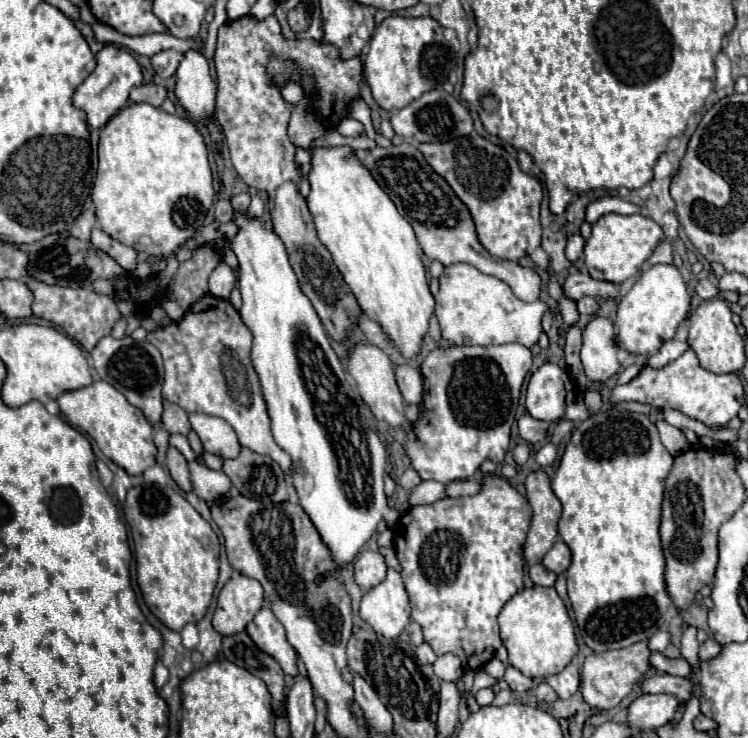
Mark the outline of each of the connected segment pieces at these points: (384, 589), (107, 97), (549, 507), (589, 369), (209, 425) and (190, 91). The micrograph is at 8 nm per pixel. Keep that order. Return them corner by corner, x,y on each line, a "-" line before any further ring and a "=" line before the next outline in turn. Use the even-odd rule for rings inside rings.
388,569
386,579
362,597
360,617
388,639
396,639
404,633
410,623
410,603
398,571
=
106,45
102,51
98,51
96,61
98,61
96,69
86,77
86,81
74,93
74,107
86,113
88,125
94,129
104,127
108,119
114,117
116,111
128,103
130,89
142,83
142,69
138,61
132,57
130,51
120,49
118,45
=
534,471
526,479
526,497
532,507
530,531
524,543
524,559
528,565
542,561
548,549
558,539
558,519
562,503
550,487
550,477
544,471
=
596,317
582,331
582,365
590,381
608,381
620,371
616,333
610,319
=
190,413
190,425
202,439
202,445
208,453
214,453
222,459
238,457
238,437
224,419
=
186,51
176,71
176,97
184,109
198,119
208,123
216,107
216,83
210,75
210,65
198,51

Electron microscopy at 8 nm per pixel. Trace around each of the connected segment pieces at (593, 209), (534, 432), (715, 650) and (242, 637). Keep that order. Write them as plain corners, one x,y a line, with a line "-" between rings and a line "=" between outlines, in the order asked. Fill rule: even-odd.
600,197
600,199
594,199
588,209
586,209
586,221
590,225
594,225
602,215
606,213
620,213
620,215
632,215
632,213
640,213
640,207
630,203
630,201
624,201
620,197
=
522,415
518,419
518,429
520,429
520,437
528,443
540,443
546,439
548,433
548,423
546,421
538,421
530,415
=
708,639
700,645
700,661
710,661
720,653
720,643
716,639
=
246,631
224,637
222,651
228,661
236,663
238,667
244,667
246,671
260,677
268,685
268,691
272,695
272,705
276,711
280,711
284,699
284,673
280,665
268,653
260,651

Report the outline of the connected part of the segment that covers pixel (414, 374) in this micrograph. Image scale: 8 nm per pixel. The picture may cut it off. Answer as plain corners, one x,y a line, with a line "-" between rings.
400,365
396,367
396,381
400,387
400,393
406,403
420,403
424,397
422,391
422,373
416,367

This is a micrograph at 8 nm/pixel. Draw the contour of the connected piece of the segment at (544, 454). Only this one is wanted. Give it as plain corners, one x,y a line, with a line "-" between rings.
546,443
546,445
542,445
542,449
536,453
536,463
538,463
540,467
546,467
546,465
550,465
550,463
556,459
556,455
558,455
558,447
552,445
552,443

